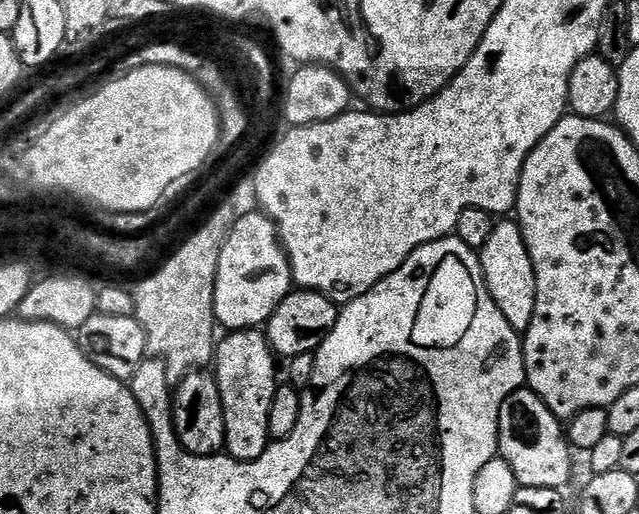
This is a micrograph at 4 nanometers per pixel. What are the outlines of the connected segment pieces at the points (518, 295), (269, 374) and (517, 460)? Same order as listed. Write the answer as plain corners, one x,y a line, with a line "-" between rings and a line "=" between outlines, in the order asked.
504,218
497,222
494,230
490,232
486,246
479,248
478,255
486,290
490,290
490,298
494,298
494,306
502,310
502,318
510,322
513,330
523,334
534,318
534,302
538,294
538,286
534,274
534,262
530,262
530,250
526,250
522,230
515,219
=
241,328
227,333
228,337
221,339
214,353
214,375
218,382
218,390
222,394
222,414
226,418
226,438
224,446
227,455
235,460
256,460
267,450
270,437
268,423
270,422
270,402
274,402
274,394
278,387
276,380
276,362
273,348
268,343
268,337
256,328
=
520,388
506,402
500,411
499,459
510,462
514,478
521,488
567,489
572,476
573,449
570,447
565,429
556,415
534,394
531,388

